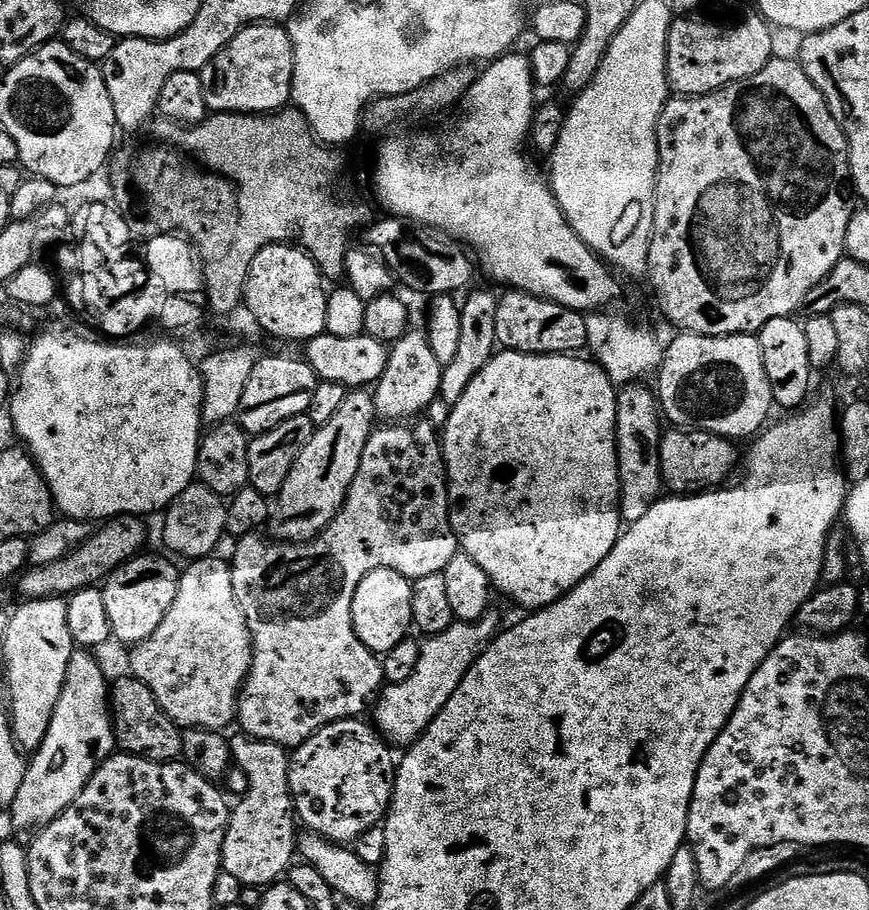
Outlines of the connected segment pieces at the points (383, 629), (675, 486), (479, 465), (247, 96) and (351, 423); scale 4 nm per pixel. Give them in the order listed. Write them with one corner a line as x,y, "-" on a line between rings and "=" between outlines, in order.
379,568
366,574
354,590
352,621
358,638
370,651
377,654
389,652
404,640
413,627
411,594
413,581
389,568
=
668,430
660,438
660,469
664,488
672,494
688,494
693,490
704,490
709,486
720,486
736,468
736,448
731,439
714,436
699,430
=
497,351
489,363
482,366
480,372
467,386
465,393
462,394
462,398
458,399
456,404
451,405
449,412
452,413
449,414
444,428
442,424
444,467
448,482
448,517
452,523
452,532
456,536
459,551
464,552
470,558
474,558
474,562
478,562
478,566
482,566
482,570
486,570
492,587
497,593
502,592
504,595
509,596
514,603
528,608
524,610
539,610
548,607
555,600
560,600
575,584
582,582
589,573
593,572
608,557
610,550
614,550
614,546
619,542
622,535
622,517
620,515
620,463
618,462
618,454
616,453
616,398
618,388
617,385
613,384
612,379
600,369
600,365
595,360
591,358
585,358
585,360
580,359
584,358
576,354
569,354
567,356
535,356
529,352
=
272,22
248,25
200,72
209,113
281,111
291,101
294,46
291,33
=
364,388
353,389
345,395
330,421
313,431
271,505
266,526
270,528
273,539
285,543
312,540
333,520
357,476
362,451
374,430
375,422
376,401
373,393

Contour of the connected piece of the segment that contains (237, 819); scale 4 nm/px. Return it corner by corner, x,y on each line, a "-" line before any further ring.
274,758
270,764
266,760
261,764
244,762
240,768
248,779
248,789
228,817
224,845
220,847
222,868
240,884
275,884
287,873
298,852
298,820
288,785
288,765

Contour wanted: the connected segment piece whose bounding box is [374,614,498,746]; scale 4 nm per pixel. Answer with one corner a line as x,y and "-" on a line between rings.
487,614
475,624
453,622
445,632
423,641
418,666
414,666
414,674
410,674
406,682
388,684
375,701
374,724
385,741
393,745
407,746
424,732
428,723
440,713
442,706
452,697
454,690
458,690
462,678
472,669
480,653
497,635
498,627
496,628
493,616

